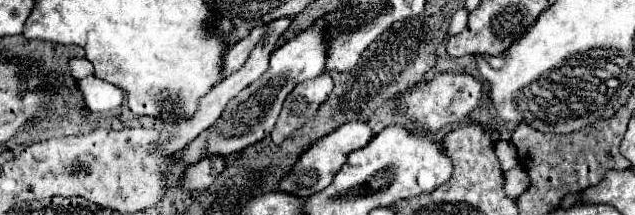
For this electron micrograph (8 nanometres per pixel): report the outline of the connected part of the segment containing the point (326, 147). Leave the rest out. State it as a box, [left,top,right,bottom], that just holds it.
[281,121,373,197]

